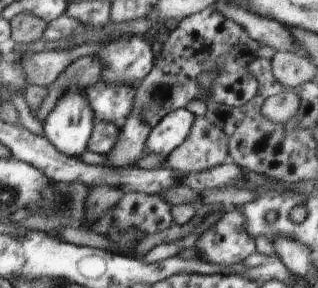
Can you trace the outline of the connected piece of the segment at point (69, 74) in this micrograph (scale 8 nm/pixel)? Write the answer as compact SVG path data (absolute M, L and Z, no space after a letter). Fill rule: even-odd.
M97 55L80 57L70 63L54 83L48 85L48 95L38 109L36 117L43 122L48 113L55 107L57 100L70 86L93 86L101 80L102 62Z

